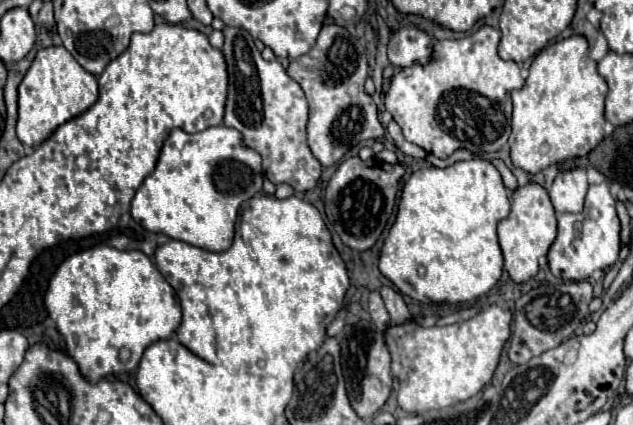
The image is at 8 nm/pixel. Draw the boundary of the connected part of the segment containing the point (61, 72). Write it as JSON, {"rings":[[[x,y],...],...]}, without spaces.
{"rings":[[[48,47],[36,53],[32,67],[18,87],[18,125],[16,133],[24,145],[44,143],[60,125],[82,115],[98,99],[98,81],[84,71],[64,47]]]}

